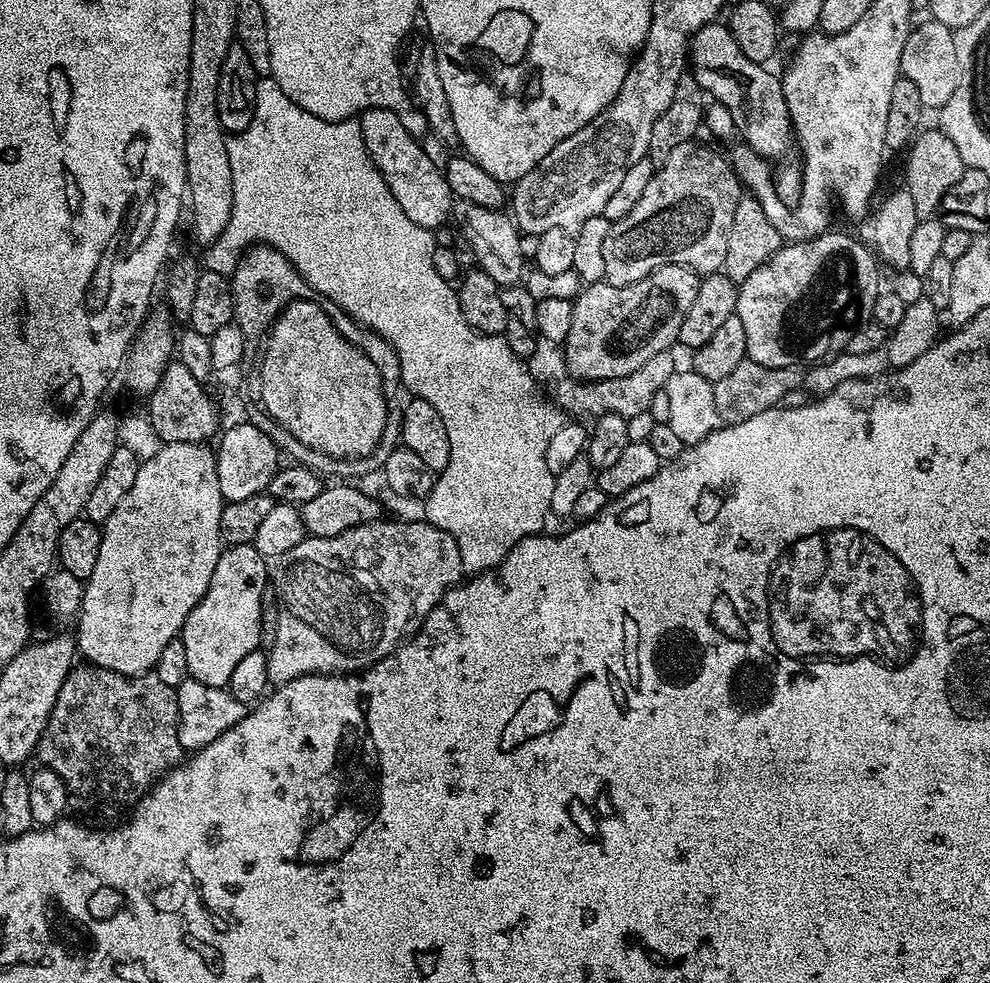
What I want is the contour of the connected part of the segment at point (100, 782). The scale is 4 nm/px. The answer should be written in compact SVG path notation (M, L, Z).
M80 662L69 672L68 677L64 679L62 686L58 690L58 698L54 702L54 710L46 722L43 734L40 735L38 760L40 756L39 763L41 765L47 768L53 768L54 771L62 777L64 785L68 788L68 795L75 803L77 800L82 807L93 808L96 812L120 812L123 808L128 810L135 806L169 768L175 768L177 764L181 763L186 750L180 745L180 739L178 738L179 729L180 715L178 714L176 689L166 686L166 682L162 682L162 678L158 678L155 674L127 676L121 672L100 668L96 664Z

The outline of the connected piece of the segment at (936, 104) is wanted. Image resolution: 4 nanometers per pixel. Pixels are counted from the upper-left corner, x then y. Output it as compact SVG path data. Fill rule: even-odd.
M925 18L917 23L906 38L906 46L902 50L900 70L903 79L914 82L918 86L918 98L924 103L925 109L939 110L954 95L954 90L965 83L965 65L960 59L960 51L954 47L955 31L942 22Z

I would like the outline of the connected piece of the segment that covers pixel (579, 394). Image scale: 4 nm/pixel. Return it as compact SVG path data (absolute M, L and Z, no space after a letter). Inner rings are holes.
M671 351L654 354L650 358L646 358L646 362L642 362L642 366L638 366L638 370L630 370L630 374L626 374L622 378L590 380L587 383L575 378L561 379L555 385L557 386L556 396L554 395L555 403L568 414L589 408L594 414L593 417L596 418L600 418L604 413L630 417L647 412L654 402L654 394L665 391L667 380L678 370L678 364L672 355Z

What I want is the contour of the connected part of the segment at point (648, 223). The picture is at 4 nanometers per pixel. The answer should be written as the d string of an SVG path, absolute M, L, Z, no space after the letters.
M696 143L677 146L670 158L653 171L650 186L646 186L642 198L638 198L638 206L634 206L626 218L613 223L604 251L607 283L621 288L667 264L682 264L697 274L723 269L742 185L735 168L725 157L723 160L714 149Z

